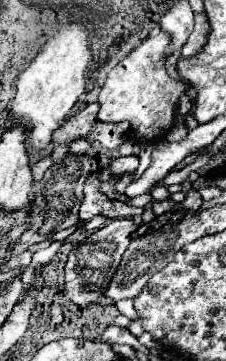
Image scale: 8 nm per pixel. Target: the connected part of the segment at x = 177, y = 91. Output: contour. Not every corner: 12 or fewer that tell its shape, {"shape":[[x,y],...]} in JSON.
{"shape":[[148,35],[108,73],[98,119],[128,121],[138,143],[166,137],[186,85]]}

